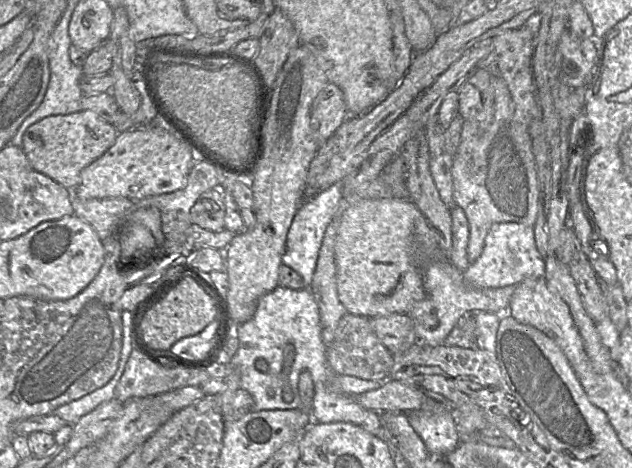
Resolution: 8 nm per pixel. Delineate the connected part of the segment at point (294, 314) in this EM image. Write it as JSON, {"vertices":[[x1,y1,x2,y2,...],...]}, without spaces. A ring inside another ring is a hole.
{"vertices":[[278,285,274,290,262,296,253,317,241,324,232,325,239,339,239,347,228,361,232,369,240,372,240,386,254,399,254,412,262,410,300,409,298,391,299,377,303,371,311,374,314,384,314,396,311,415,319,423,346,422,361,426,368,411,356,400,355,396,380,388,383,381,364,380,354,376,335,373,326,358,327,345,322,341,321,323,318,305,308,288,293,290],[294,345,295,357,289,373,284,374,284,348],[284,381,288,381,293,399,285,402,282,398],[268,389,274,390,274,396,268,396]]}

